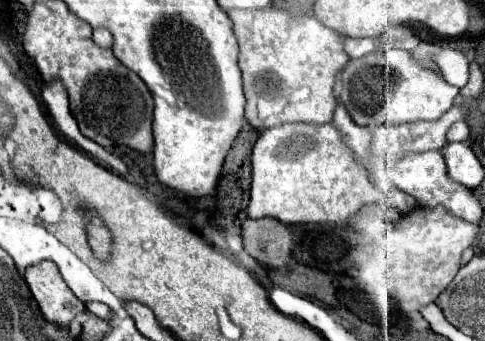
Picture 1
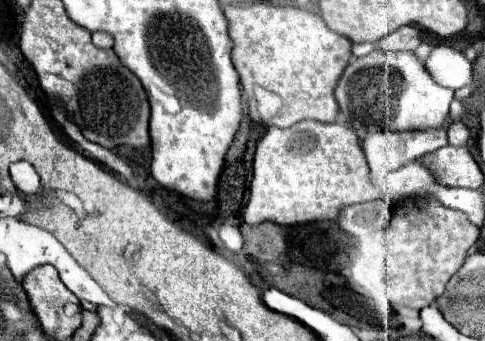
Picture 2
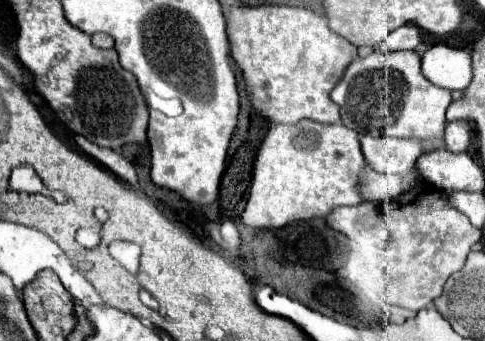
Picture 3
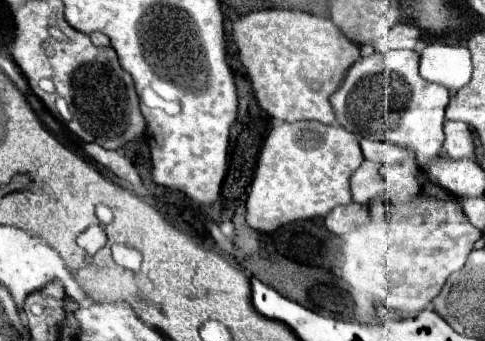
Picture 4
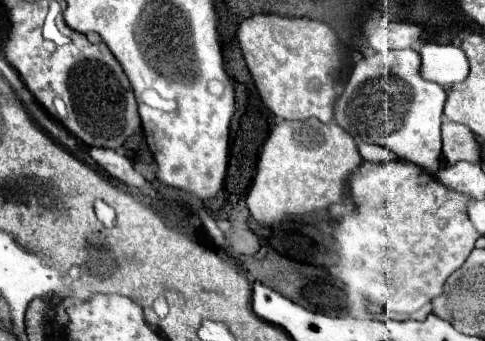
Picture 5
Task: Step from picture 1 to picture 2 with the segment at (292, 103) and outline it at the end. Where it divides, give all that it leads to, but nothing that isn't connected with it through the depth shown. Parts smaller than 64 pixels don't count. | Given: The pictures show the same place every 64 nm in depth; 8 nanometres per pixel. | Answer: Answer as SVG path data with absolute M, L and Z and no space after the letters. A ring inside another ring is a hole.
M250 4L250 6L226 6L224 14L228 18L228 34L234 42L232 60L240 74L244 96L248 100L248 114L254 122L264 126L292 126L300 120L316 122L336 122L340 110L334 100L334 88L340 80L348 60L352 58L352 42L344 36L332 32L320 14L292 8L292 6L272 6L272 4Z

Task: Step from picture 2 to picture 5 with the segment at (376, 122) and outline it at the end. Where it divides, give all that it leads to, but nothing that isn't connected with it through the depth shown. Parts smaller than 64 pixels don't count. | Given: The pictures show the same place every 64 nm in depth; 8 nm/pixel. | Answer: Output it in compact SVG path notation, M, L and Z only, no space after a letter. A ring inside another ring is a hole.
M376 52L372 56L362 58L352 70L348 84L340 100L336 102L334 116L336 122L354 138L368 144L384 146L392 150L396 158L414 162L430 174L436 174L442 154L440 122L444 102L446 90L440 84L428 82L420 76L418 52Z

